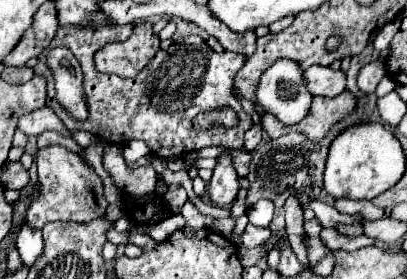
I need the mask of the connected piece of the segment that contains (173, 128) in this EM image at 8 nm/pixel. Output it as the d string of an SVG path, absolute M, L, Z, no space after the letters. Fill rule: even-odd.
M61 26L59 30L57 30L57 34L55 34L55 38L53 38L53 42L51 42L51 46L49 46L49 50L51 48L55 48L55 46L67 46L73 54L75 54L75 58L79 60L79 64L81 64L81 70L83 70L83 96L85 96L85 100L87 100L87 108L89 108L89 118L85 120L85 122L79 122L79 120L75 120L75 118L71 118L69 114L67 114L67 110L57 102L57 98L55 98L55 86L53 86L53 74L47 70L47 66L45 66L45 56L43 54L39 54L39 58L37 58L37 64L35 64L35 74L37 76L43 76L45 80L47 80L47 106L49 108L53 108L55 110L55 114L61 118L61 122L67 126L67 130L89 130L89 132L93 132L97 138L103 138L103 140L107 140L107 142L111 142L111 144L125 144L125 142L131 142L131 140L145 140L147 144L149 144L149 148L153 150L153 154L155 156L161 156L161 158L179 158L181 154L185 154L185 152L191 152L191 150L199 150L199 148L205 148L205 146L227 146L227 148L231 148L231 150L235 150L235 148L243 148L243 136L245 136L245 132L253 126L253 120L251 120L251 116L241 108L241 104L237 102L237 98L233 96L233 78L235 78L235 74L243 68L243 64L245 64L245 60L241 60L241 56L233 56L233 52L223 52L223 54L217 54L217 52L213 52L207 44L205 44L205 40L201 38L201 36L187 36L187 38L183 38L183 44L181 46L177 46L177 44L173 44L171 46L171 54L169 52L165 52L165 50L159 50L157 52L157 56L149 62L149 66L145 66L137 76L133 76L133 78L121 78L121 76L109 76L109 74L99 74L97 72L97 68L95 68L95 62L93 62L93 56L95 56L95 52L99 50L99 48L103 48L105 44L109 44L109 42L123 42L123 40L127 40L129 38L129 26L121 26L121 28L101 28L101 30L89 30L89 28L75 28L75 26ZM219 108L233 108L235 110L235 114L239 114L239 132L221 132L221 126L213 126L209 132L195 132L195 128L193 128L193 120L195 120L195 116L199 114L199 112L207 112L207 110L219 110Z

